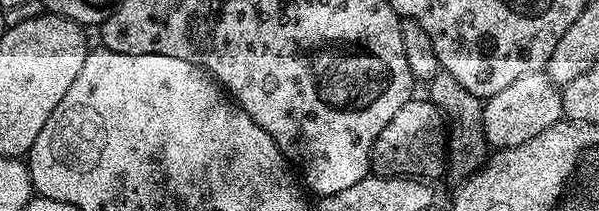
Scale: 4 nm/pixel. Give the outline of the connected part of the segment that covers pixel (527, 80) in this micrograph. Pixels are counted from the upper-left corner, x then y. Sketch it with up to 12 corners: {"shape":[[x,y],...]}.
{"shape":[[545,72],[523,75],[482,106],[486,144],[520,147],[563,120]]}

